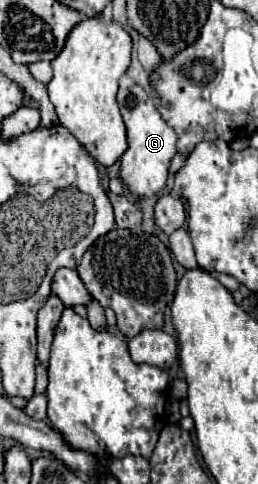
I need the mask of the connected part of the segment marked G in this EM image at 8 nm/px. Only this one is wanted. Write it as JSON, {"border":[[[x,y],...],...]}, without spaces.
{"border":[[[132,85],[130,89],[120,89],[118,105],[128,131],[128,151],[120,159],[120,177],[128,187],[128,191],[132,191],[136,197],[152,197],[158,191],[162,191],[162,187],[166,185],[168,167],[172,157],[176,155],[176,133],[162,119],[150,95],[140,85]]]}

